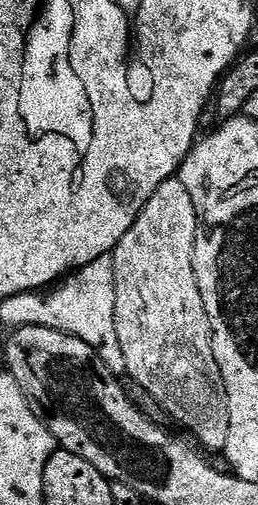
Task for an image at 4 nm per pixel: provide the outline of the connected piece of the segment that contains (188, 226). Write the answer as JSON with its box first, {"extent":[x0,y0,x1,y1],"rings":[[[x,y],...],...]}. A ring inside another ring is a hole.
{"extent":[111,177,230,452],"rings":[[[179,177],[168,178],[160,185],[158,192],[154,192],[150,200],[146,200],[130,232],[122,236],[122,240],[111,253],[117,294],[114,316],[118,341],[126,358],[127,377],[132,377],[131,381],[135,385],[146,388],[146,392],[150,392],[155,402],[162,404],[169,419],[173,423],[177,422],[182,429],[189,430],[205,451],[222,452],[230,436],[230,408],[222,372],[218,368],[218,360],[214,360],[206,304],[202,304],[202,292],[198,292],[198,280],[194,276],[192,257],[198,227],[200,221],[196,218],[190,192],[186,192],[186,184],[182,184]]]}

